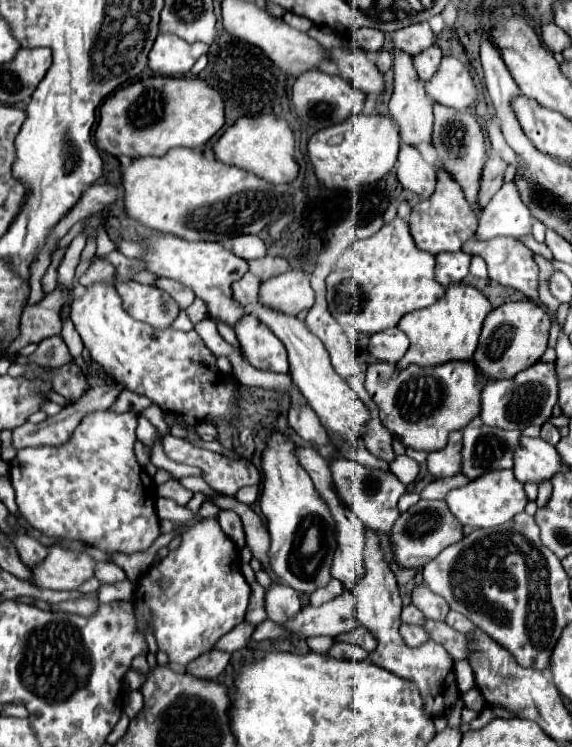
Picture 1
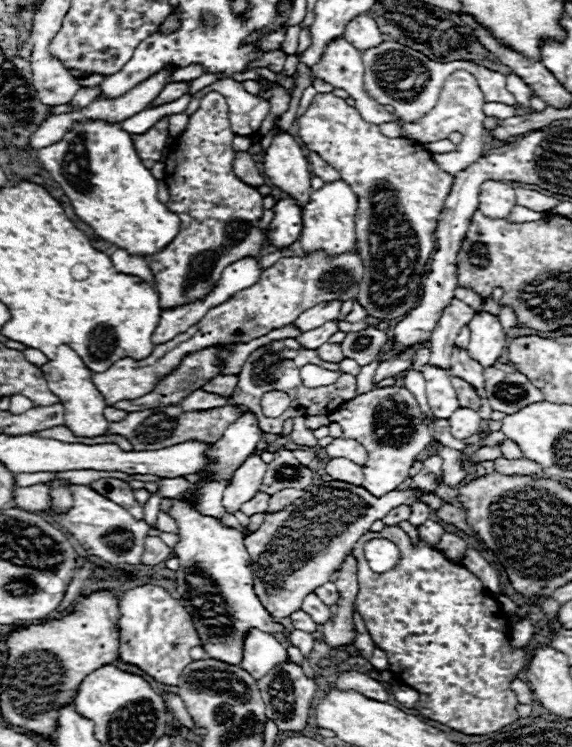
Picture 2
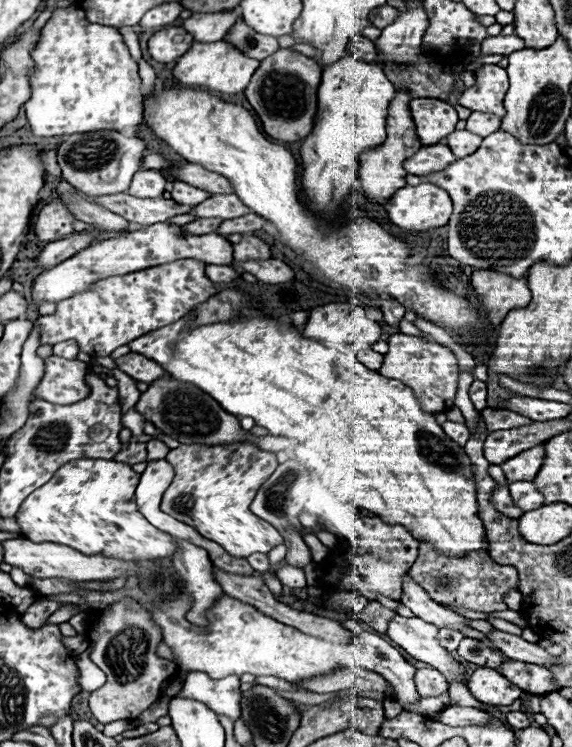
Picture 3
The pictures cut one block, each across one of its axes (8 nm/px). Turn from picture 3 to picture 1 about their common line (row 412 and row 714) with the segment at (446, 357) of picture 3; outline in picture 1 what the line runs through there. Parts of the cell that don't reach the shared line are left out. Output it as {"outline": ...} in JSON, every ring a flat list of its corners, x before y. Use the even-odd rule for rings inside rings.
{"outline":[[366,528,366,546,364,546,364,574,358,580,358,586,354,590,358,598,358,622,366,626,378,640,378,648,370,654,372,662,384,670,390,670,392,674,400,678,408,678,416,682,422,698,426,700,426,710,432,716,444,714,446,708,452,706,452,702,458,698,456,678,454,678,454,662,450,654,444,650,444,646,428,640,424,646,410,648,404,644,398,628,400,628,400,612,402,612,402,600,398,594,396,578,390,570,390,564,384,560,384,552,380,548,380,538,374,530]]}

